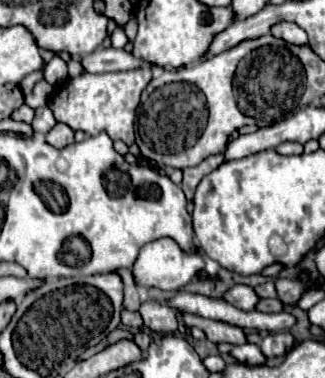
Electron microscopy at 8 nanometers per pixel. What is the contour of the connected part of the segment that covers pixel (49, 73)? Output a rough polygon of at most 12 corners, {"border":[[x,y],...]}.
{"border":[[55,54],[43,78],[53,86],[67,78],[65,60]]}

